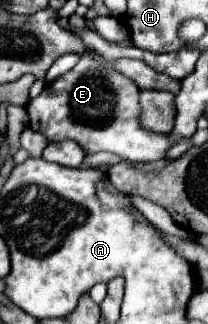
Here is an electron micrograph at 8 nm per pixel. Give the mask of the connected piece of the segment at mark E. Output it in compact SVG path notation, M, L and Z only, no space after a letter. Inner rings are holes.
M88 51L74 69L46 83L44 91L28 103L26 111L30 117L30 127L40 131L52 143L72 139L88 153L108 151L124 161L160 161L174 143L170 135L146 131L140 125L138 93L140 89L132 79L114 69L106 69L92 57L92 51Z

